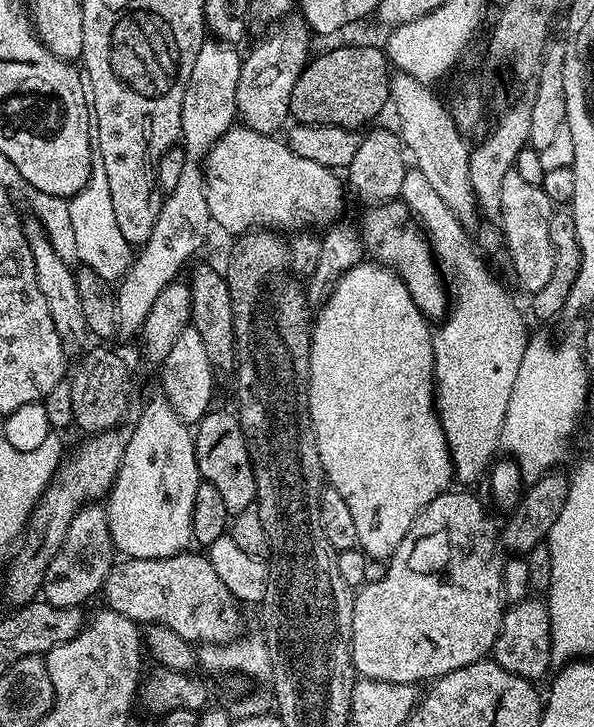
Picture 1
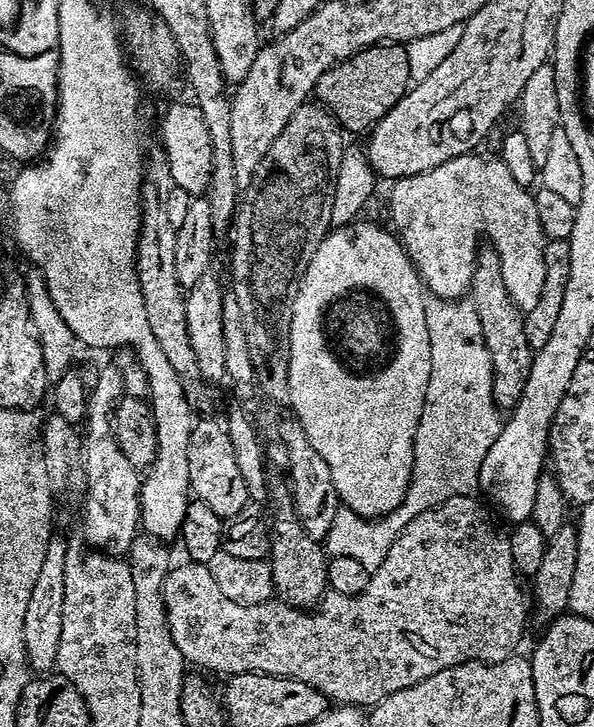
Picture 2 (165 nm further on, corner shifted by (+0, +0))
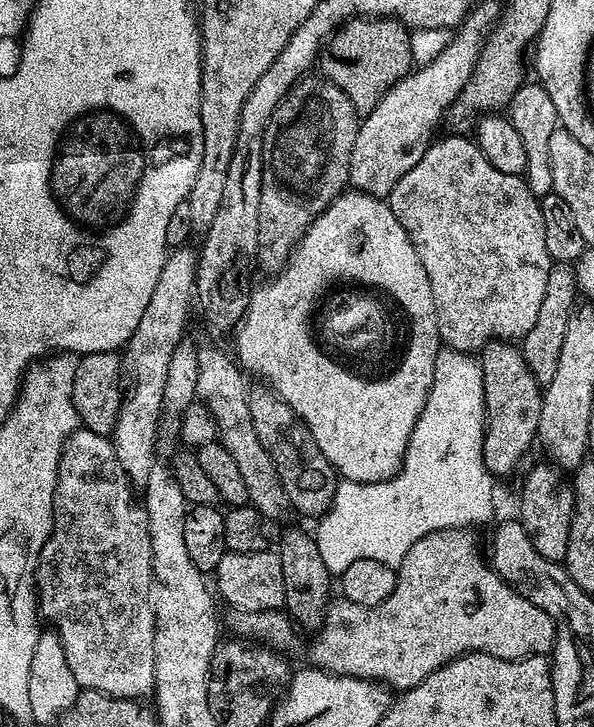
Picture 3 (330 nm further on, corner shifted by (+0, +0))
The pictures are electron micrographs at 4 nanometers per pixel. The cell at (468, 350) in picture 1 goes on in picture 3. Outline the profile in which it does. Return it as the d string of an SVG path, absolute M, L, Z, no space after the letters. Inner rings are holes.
M442 350L436 355L436 369L434 370L432 385L428 391L426 402L422 406L422 414L410 434L410 442L408 443L408 449L404 455L404 464L400 471L392 479L383 480L382 482L359 484L353 480L341 479L337 483L332 505L323 516L319 517L317 524L320 525L317 526L316 530L314 529L314 537L318 552L322 556L322 562L325 563L325 568L330 574L341 574L346 570L350 562L355 562L359 559L376 559L380 563L399 566L402 558L406 558L410 546L414 546L414 542L418 542L418 538L422 538L426 534L437 532L438 530L446 530L447 528L477 526L476 524L486 523L491 518L492 511L496 508L495 502L492 501L492 483L494 483L494 477L492 473L486 470L486 462L484 461L484 383L482 382L480 361L475 355L466 352Z

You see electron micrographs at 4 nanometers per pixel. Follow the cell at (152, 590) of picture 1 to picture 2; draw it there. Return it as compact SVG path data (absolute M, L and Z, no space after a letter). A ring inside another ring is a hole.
M475 495L455 496L442 502L437 508L431 508L418 514L418 518L414 518L398 534L398 538L390 546L386 558L382 558L382 566L378 566L372 571L368 585L361 593L351 596L331 590L325 591L320 603L315 605L311 611L298 608L294 604L286 604L279 598L257 604L236 602L234 598L228 598L226 594L222 594L221 587L218 586L218 582L214 582L214 574L210 574L206 564L183 562L184 564L178 565L177 563L170 568L163 588L165 610L174 642L177 643L187 663L197 669L207 670L209 673L261 672L267 676L288 676L291 680L301 680L307 684L313 684L317 690L323 692L333 701L353 706L365 706L364 704L375 706L390 694L422 682L426 678L430 678L430 674L438 674L438 670L446 670L455 664L465 664L467 660L482 660L490 664L507 660L515 653L512 651L519 646L520 639L524 636L524 627L528 624L528 608L524 605L524 592L520 589L519 584L521 581L518 579L518 573L514 566L514 558L510 554L509 533L507 531L500 532L499 526L492 521L493 513L491 511L488 513L476 499Z

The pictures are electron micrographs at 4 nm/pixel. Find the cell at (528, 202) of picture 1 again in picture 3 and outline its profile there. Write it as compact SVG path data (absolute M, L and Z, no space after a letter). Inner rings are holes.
M448 136L429 144L426 154L394 186L386 203L410 238L430 278L441 341L451 351L476 354L492 341L516 342L538 318L546 278L554 261L546 250L546 231L538 197L519 176L494 170L475 139Z

